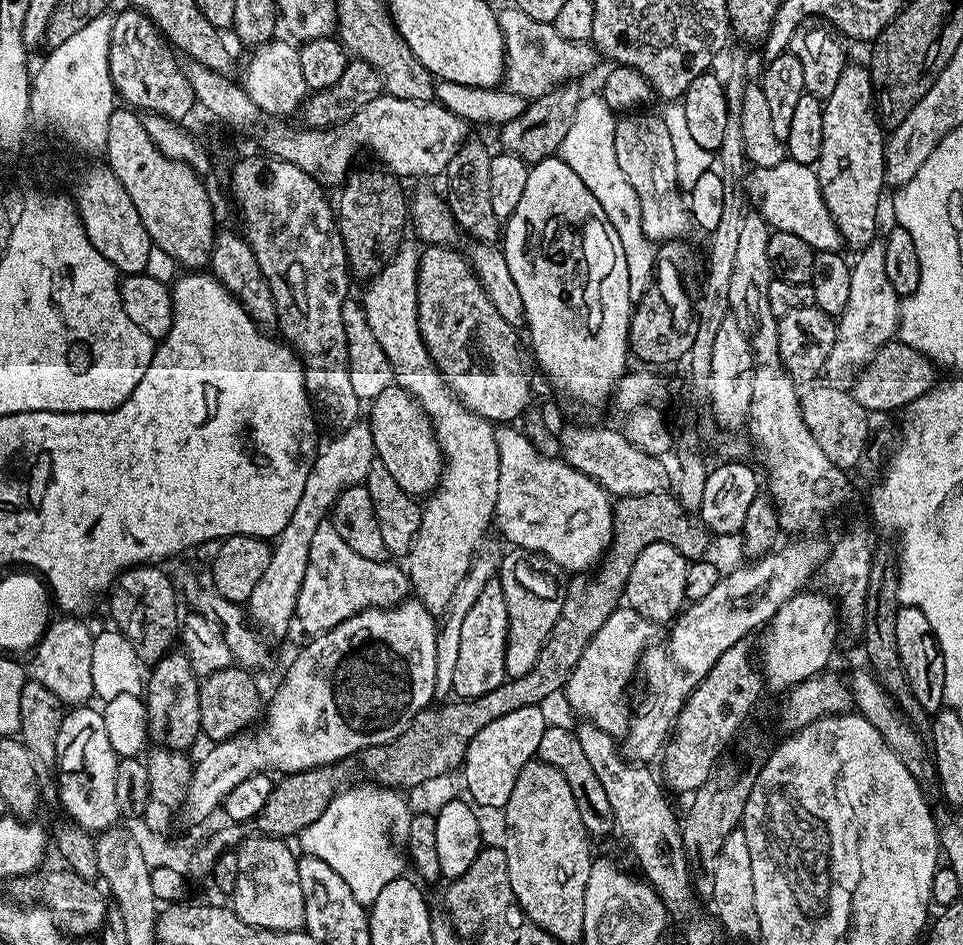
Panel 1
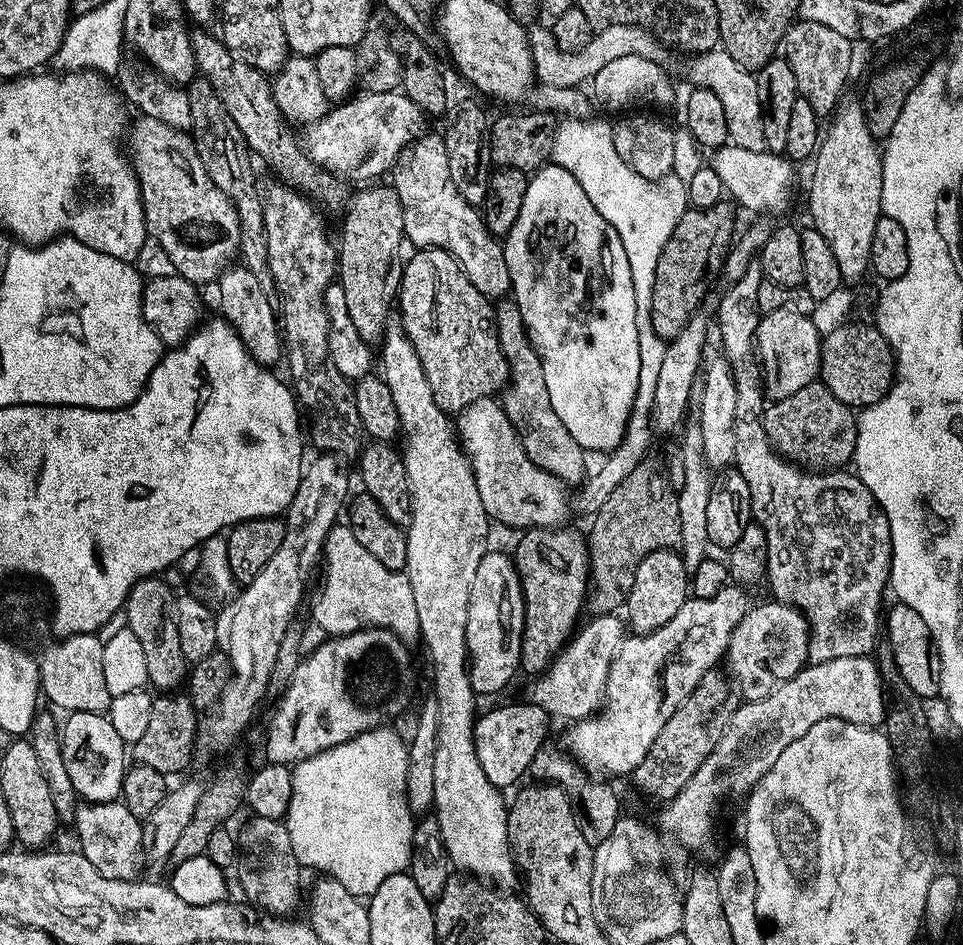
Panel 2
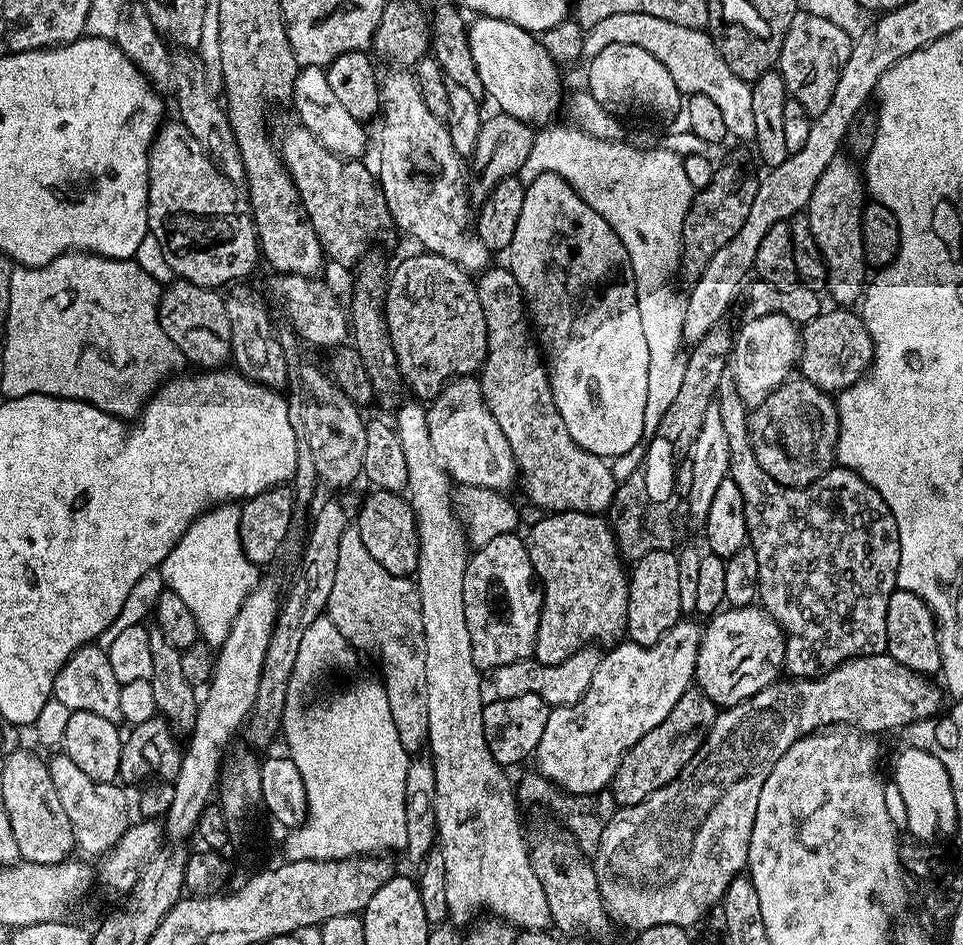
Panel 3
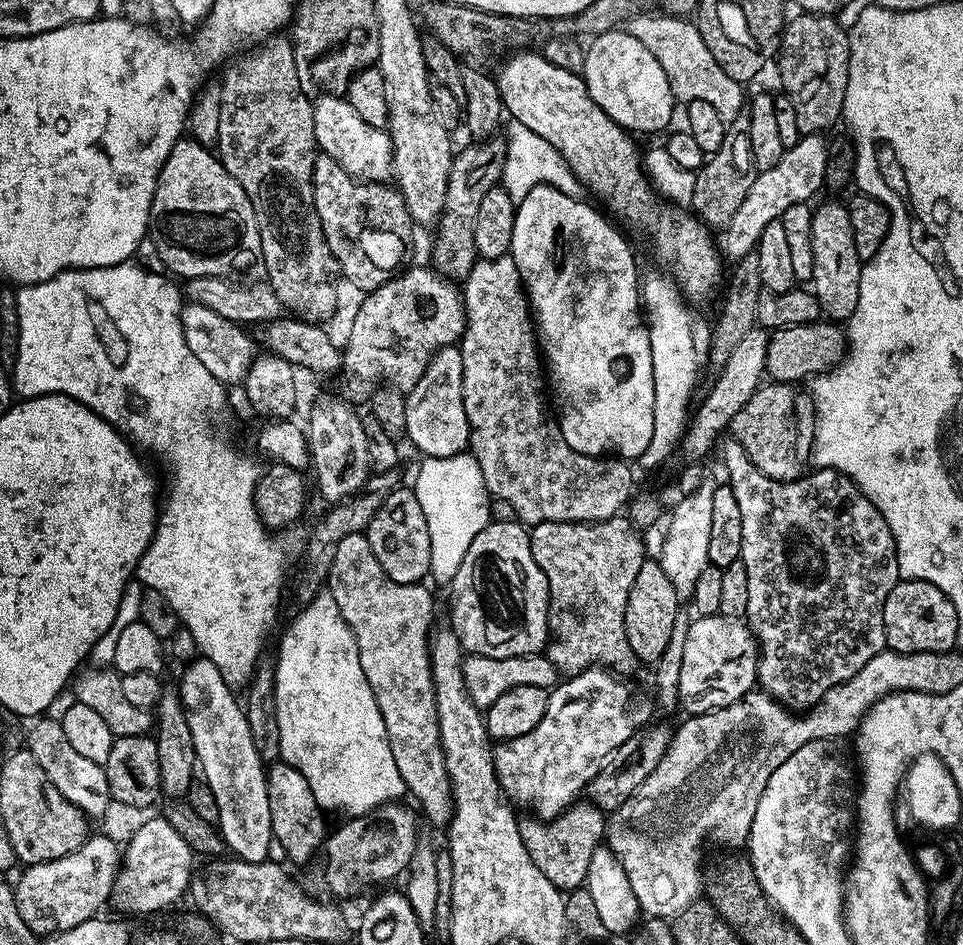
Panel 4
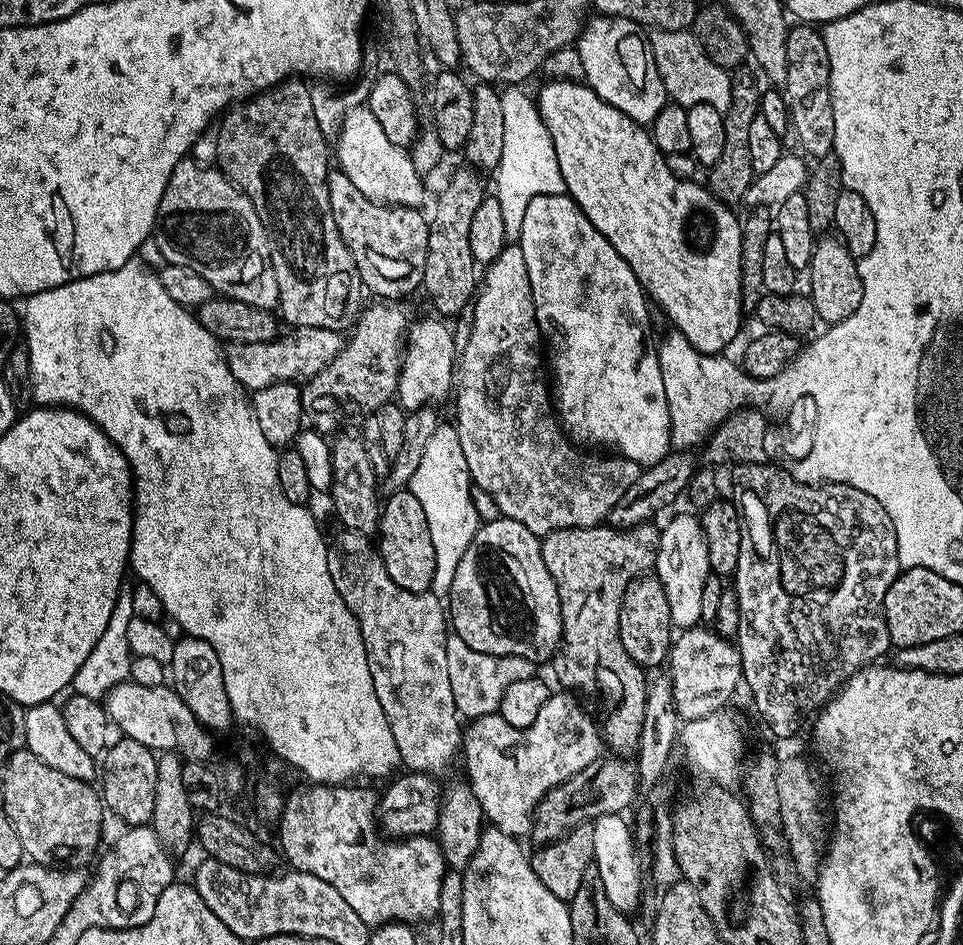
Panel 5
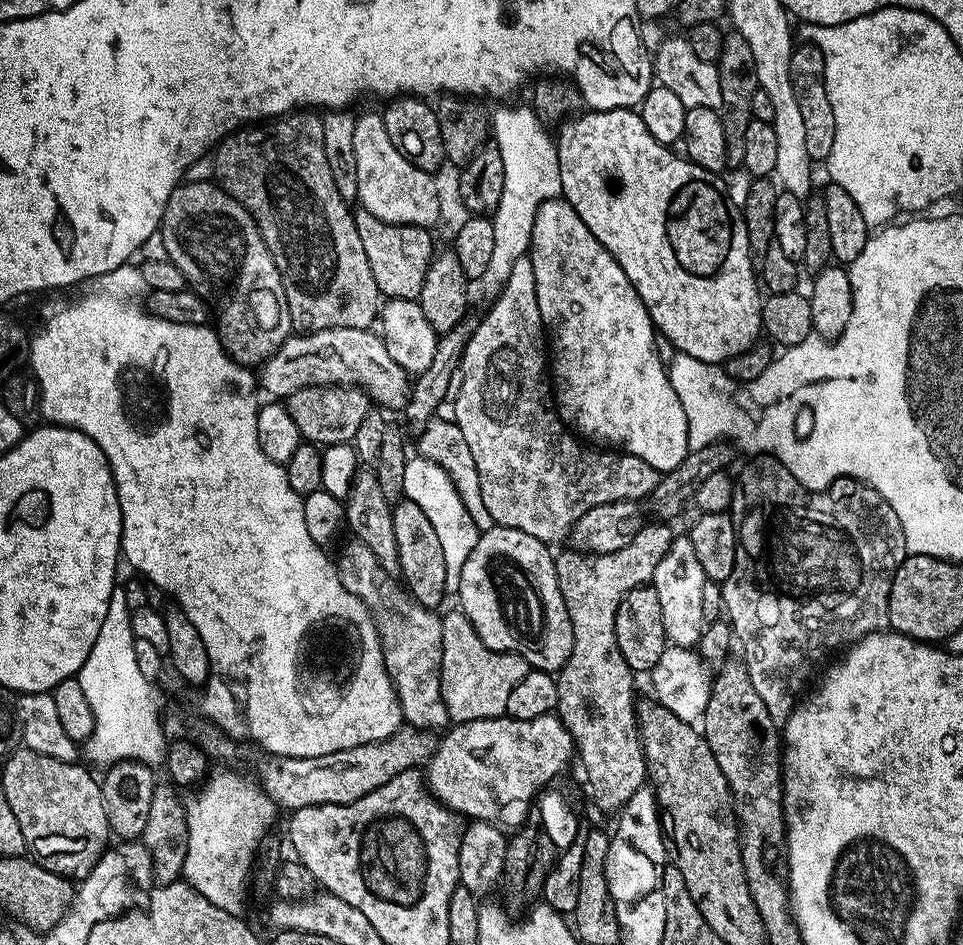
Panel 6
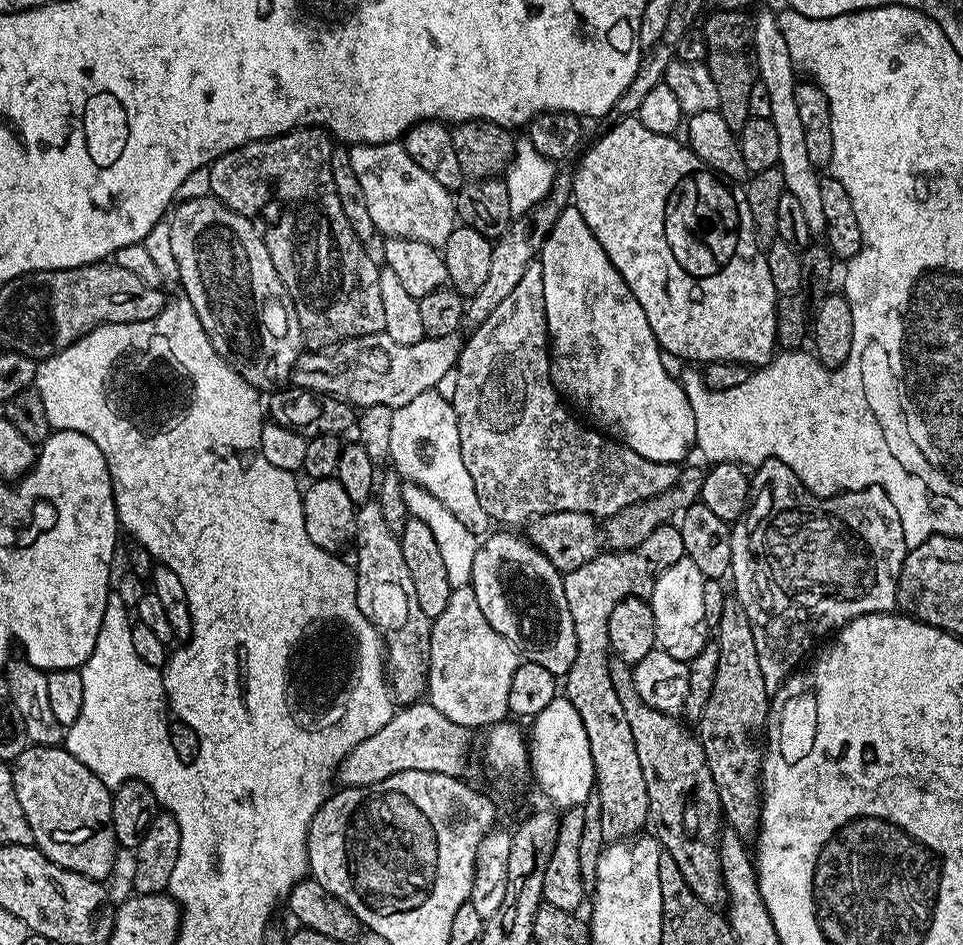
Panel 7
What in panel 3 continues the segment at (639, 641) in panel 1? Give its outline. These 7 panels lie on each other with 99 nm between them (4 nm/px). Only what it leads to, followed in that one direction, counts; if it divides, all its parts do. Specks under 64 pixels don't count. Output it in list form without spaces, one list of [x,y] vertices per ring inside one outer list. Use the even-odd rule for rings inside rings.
[[[589,646],[578,650],[570,658],[560,664],[540,664],[536,659],[529,658],[510,662],[501,668],[491,669],[492,693],[498,700],[518,698],[518,694],[538,694],[549,706],[573,704],[586,694],[590,686],[590,678],[594,678],[594,670],[598,670],[602,652],[599,647]]]

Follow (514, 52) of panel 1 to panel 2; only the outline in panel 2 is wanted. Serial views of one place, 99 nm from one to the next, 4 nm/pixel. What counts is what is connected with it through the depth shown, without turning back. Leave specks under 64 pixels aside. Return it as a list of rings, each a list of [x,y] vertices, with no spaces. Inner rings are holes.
[[[615,24],[599,29],[578,50],[562,50],[556,47],[551,31],[547,27],[536,28],[527,33],[528,46],[532,51],[532,70],[539,83],[551,86],[579,88],[606,66],[606,62],[614,62],[614,58],[626,58],[630,54],[638,54],[638,58],[650,58],[663,61],[665,45],[657,40],[647,28],[639,28],[633,24]]]

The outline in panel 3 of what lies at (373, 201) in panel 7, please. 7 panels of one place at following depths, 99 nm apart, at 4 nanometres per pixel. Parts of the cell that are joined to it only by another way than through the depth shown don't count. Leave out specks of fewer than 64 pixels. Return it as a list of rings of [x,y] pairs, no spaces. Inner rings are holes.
[[[310,66],[297,71],[290,104],[291,107],[296,107],[295,119],[303,124],[306,130],[310,130],[310,134],[314,134],[314,138],[318,138],[318,142],[322,142],[326,150],[330,150],[335,156],[343,156],[346,160],[363,157],[363,152],[368,148],[365,125],[350,118],[350,113],[338,103],[338,98],[330,90],[328,74],[324,68]]]

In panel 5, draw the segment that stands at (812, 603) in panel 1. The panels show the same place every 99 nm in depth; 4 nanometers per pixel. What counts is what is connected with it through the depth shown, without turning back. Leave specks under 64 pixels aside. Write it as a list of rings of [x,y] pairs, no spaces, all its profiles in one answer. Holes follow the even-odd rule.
[[[708,626],[685,628],[673,639],[672,650],[666,661],[666,672],[672,681],[674,702],[681,721],[697,720],[711,712],[721,711],[727,705],[724,703],[735,694],[736,687],[742,684],[740,653],[735,643],[729,642]]]

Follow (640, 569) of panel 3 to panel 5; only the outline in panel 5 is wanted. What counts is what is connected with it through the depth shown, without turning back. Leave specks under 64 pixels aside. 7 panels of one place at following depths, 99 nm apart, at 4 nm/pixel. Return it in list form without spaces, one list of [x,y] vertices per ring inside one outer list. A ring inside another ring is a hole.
[[[655,574],[635,576],[622,594],[620,607],[620,641],[626,646],[626,654],[645,670],[665,663],[672,650],[674,629],[670,618],[670,602],[666,602],[666,590]]]

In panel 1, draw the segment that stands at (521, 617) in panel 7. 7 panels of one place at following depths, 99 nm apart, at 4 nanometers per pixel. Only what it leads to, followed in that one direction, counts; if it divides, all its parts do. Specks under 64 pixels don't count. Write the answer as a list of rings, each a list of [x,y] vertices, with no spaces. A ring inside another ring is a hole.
[[[491,582],[479,594],[478,600],[470,607],[463,621],[458,664],[452,688],[459,699],[482,698],[482,694],[490,694],[490,690],[497,688],[506,679],[507,641],[508,611],[504,585],[500,582]]]

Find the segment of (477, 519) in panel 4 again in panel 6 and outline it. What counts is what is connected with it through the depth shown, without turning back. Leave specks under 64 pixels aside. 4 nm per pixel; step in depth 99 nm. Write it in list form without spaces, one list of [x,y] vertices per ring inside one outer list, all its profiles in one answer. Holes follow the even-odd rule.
[[[416,454],[406,462],[406,475],[402,486],[405,497],[418,502],[419,508],[426,513],[426,518],[434,522],[434,531],[438,533],[438,542],[442,542],[442,554],[446,558],[446,590],[449,594],[459,593],[462,566],[466,566],[466,558],[470,558],[470,550],[474,550],[481,532],[467,513],[455,482],[448,476],[446,469]]]

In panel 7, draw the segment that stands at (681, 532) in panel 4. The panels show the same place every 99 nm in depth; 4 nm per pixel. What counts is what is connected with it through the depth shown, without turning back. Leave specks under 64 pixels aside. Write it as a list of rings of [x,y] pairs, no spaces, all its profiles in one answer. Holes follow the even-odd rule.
[[[683,556],[674,566],[670,566],[654,582],[654,590],[650,603],[654,610],[654,634],[656,643],[662,651],[670,654],[675,660],[693,660],[710,640],[710,614],[702,602],[704,582],[702,570],[690,562],[688,556]]]

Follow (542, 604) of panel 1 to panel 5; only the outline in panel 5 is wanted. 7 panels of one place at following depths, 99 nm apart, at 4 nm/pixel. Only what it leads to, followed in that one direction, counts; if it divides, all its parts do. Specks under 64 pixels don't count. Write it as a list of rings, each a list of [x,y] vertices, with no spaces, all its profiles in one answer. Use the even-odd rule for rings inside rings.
[[[655,523],[635,524],[632,528],[597,526],[594,528],[567,528],[554,530],[540,542],[542,562],[554,578],[558,590],[558,602],[562,606],[562,638],[556,655],[550,661],[559,687],[564,690],[597,692],[608,713],[602,720],[602,740],[612,754],[632,754],[642,734],[642,714],[646,714],[646,694],[650,683],[645,669],[626,654],[626,646],[620,641],[620,607],[622,594],[635,576],[643,576],[656,563],[660,549],[660,528]]]

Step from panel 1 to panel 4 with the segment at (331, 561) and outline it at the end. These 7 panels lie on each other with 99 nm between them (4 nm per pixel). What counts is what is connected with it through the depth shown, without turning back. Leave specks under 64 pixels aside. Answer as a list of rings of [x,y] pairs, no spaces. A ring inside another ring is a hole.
[[[364,532],[346,534],[346,538],[338,542],[334,566],[327,582],[334,602],[338,602],[338,610],[342,610],[342,616],[346,618],[358,642],[362,670],[374,690],[378,710],[382,710],[382,722],[386,722],[390,750],[394,754],[394,762],[398,762],[398,774],[402,774],[404,787],[409,793],[416,795],[415,803],[422,812],[424,810],[432,823],[447,826],[452,822],[452,779],[448,777],[446,770],[446,758],[438,726],[436,687],[432,681],[430,637],[434,631],[432,619],[436,616],[436,604],[432,601],[432,592],[426,585],[424,582],[394,582],[394,578],[390,578],[386,570],[378,566],[378,558],[374,558],[374,550],[370,550],[370,542]]]

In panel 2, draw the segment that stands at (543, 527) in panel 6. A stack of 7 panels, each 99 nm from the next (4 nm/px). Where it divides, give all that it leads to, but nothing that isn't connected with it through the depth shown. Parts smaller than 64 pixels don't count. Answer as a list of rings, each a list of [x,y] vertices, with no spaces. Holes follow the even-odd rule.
[[[511,298],[501,299],[495,305],[494,315],[498,342],[508,363],[508,382],[502,392],[502,407],[506,418],[510,418],[526,454],[530,454],[530,462],[554,474],[554,478],[564,484],[583,485],[589,471],[588,464],[584,461],[586,453],[578,446],[578,442],[574,442],[574,438],[570,438],[570,430],[562,426],[558,414],[554,414],[554,405],[551,404],[550,394],[546,390],[546,377],[542,374],[542,362],[530,342],[516,301]]]

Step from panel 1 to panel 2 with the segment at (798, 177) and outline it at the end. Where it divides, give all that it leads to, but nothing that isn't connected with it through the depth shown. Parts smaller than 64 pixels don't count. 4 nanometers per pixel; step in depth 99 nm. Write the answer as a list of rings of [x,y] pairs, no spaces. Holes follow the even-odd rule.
[[[731,143],[715,149],[711,156],[711,160],[708,160],[709,167],[715,170],[722,181],[725,193],[739,207],[744,206],[748,210],[760,212],[756,214],[770,214],[766,212],[778,212],[787,206],[794,166],[786,156],[767,150],[745,150]]]

